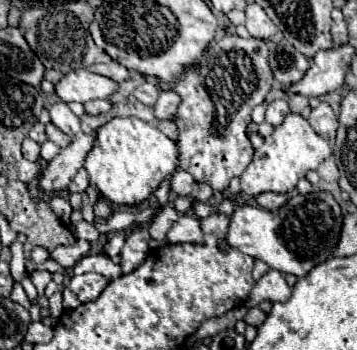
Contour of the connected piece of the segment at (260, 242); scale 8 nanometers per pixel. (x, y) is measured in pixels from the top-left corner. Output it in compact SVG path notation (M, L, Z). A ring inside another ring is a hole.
M311 192L305 196L297 194L275 214L247 204L235 208L229 216L225 240L231 248L263 260L269 268L279 270L281 274L295 274L297 278L303 278L311 268L331 258L331 250L335 248L341 232L341 222L341 208L329 192Z

